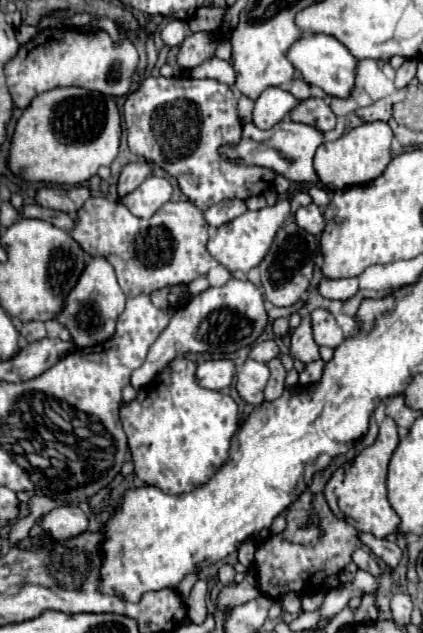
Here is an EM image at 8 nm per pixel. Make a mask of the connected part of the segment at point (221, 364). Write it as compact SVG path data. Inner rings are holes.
M210 359L210 361L202 361L198 365L196 377L198 377L198 383L202 387L220 391L220 389L230 387L234 373L236 373L234 361L230 361L230 359Z

